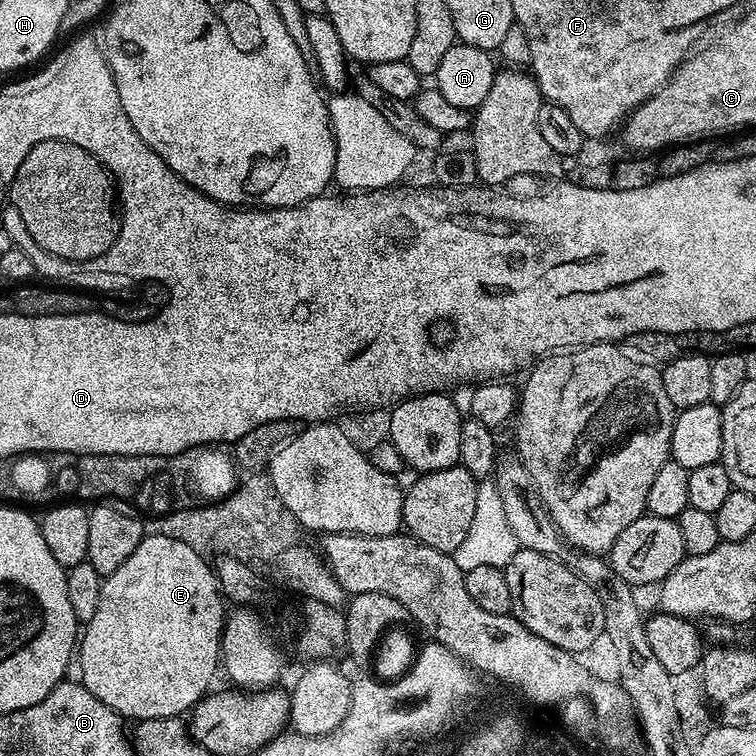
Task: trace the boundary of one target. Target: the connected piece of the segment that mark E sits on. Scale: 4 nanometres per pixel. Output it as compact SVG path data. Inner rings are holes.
M146 534L142 538L142 542L138 542L134 554L130 554L130 558L126 558L126 562L122 562L122 566L118 566L118 570L103 577L98 606L94 609L94 618L83 625L82 635L78 640L78 664L80 660L78 680L86 690L90 690L90 694L94 694L94 698L98 698L98 702L106 702L106 706L110 706L110 710L114 710L120 717L132 722L170 718L171 716L183 717L185 714L191 713L192 709L196 707L196 703L202 697L207 696L213 687L212 679L215 678L216 672L218 676L218 669L221 667L221 640L226 619L226 609L224 610L226 600L220 591L220 583L216 581L213 565L209 561L207 564L204 559L205 557L201 553L194 551L189 544L178 538Z

